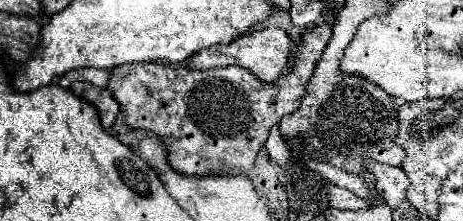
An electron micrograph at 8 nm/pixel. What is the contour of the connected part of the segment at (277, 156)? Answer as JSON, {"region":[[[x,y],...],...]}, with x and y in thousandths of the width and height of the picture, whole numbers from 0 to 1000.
{"region":[[[590,570],[590,588],[581,597],[581,624],[572,643],[572,679],[581,688],[585,724],[598,733],[607,760],[624,751],[624,688],[620,688],[620,661],[611,643],[611,624],[603,615],[603,579]]]}

